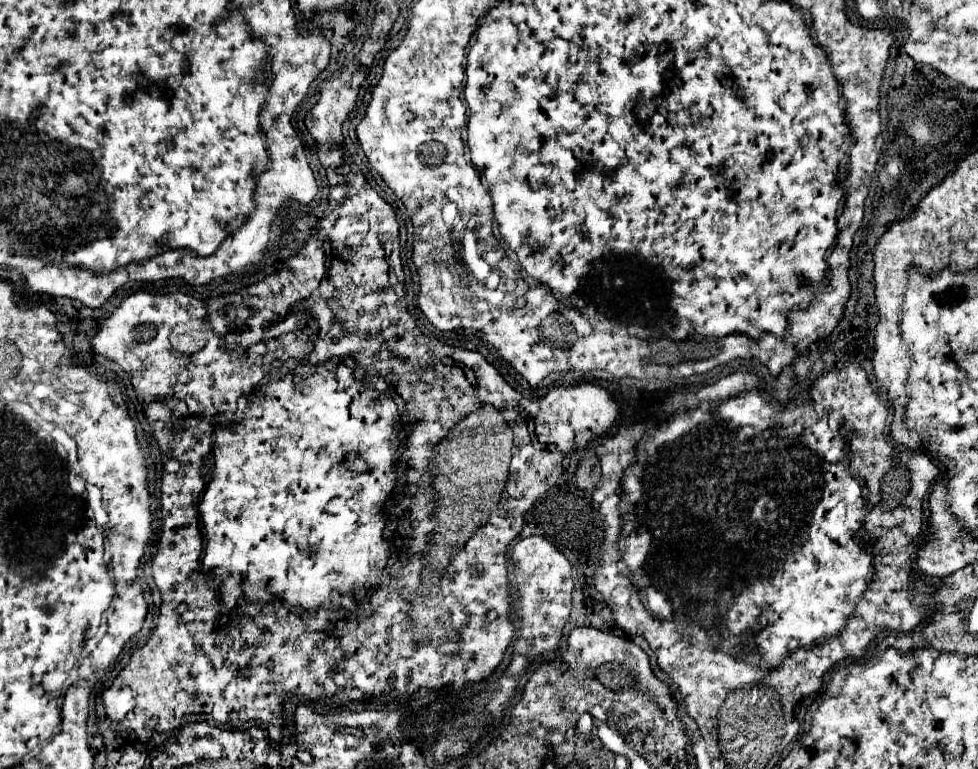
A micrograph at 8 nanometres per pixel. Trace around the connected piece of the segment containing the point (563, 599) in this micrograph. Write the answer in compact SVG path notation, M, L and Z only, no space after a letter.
M532 535L528 539L518 541L512 549L512 561L516 563L514 575L518 581L520 595L520 635L516 639L514 655L534 659L560 649L562 631L568 623L572 609L574 581L570 575L570 563L548 539L540 535Z

